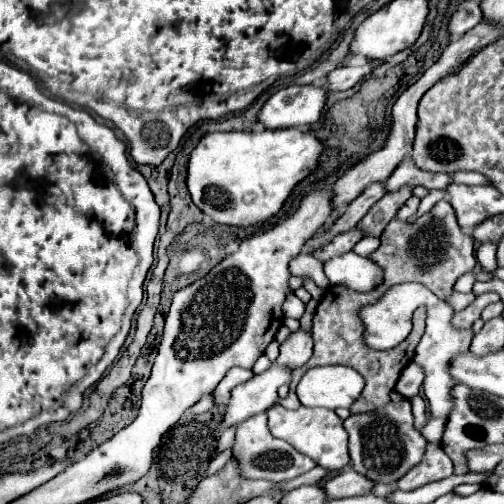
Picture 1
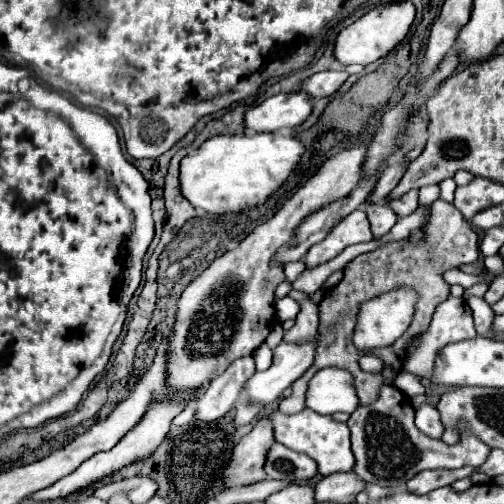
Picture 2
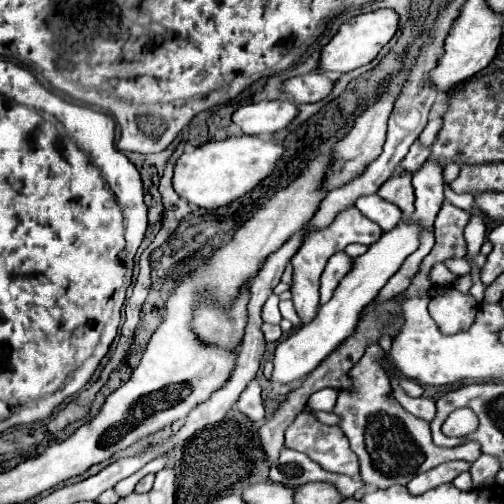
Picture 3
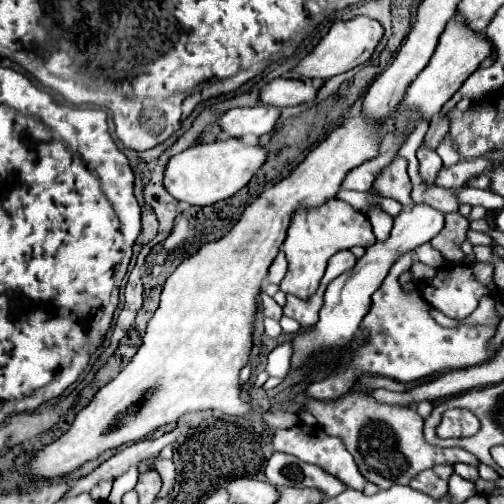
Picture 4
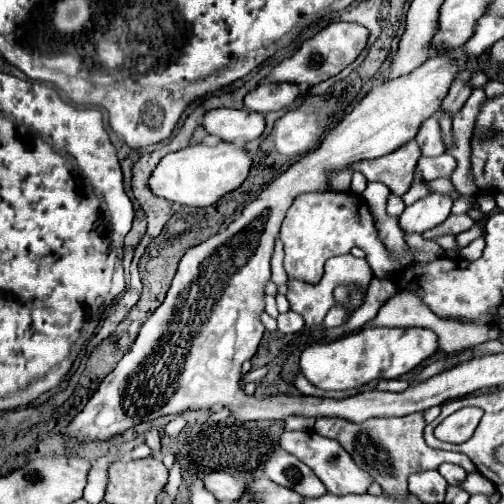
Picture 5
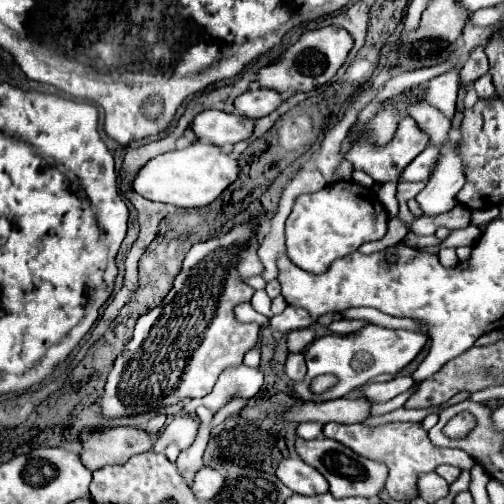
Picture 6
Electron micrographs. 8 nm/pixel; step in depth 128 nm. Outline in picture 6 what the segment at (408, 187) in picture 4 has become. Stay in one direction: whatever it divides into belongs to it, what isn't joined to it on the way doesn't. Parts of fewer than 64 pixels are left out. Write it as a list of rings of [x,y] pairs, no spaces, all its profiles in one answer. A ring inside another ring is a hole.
[[[406,116],[406,118],[402,118],[402,120],[398,122],[398,130],[396,130],[392,142],[388,142],[388,144],[382,146],[382,148],[374,148],[368,140],[360,140],[358,144],[354,144],[354,146],[350,148],[350,152],[344,154],[344,158],[352,164],[354,170],[366,172],[366,174],[372,176],[372,180],[378,182],[378,184],[386,184],[388,180],[398,182],[400,172],[402,172],[426,146],[428,146],[428,136],[416,126],[416,122],[414,122],[410,116]]]

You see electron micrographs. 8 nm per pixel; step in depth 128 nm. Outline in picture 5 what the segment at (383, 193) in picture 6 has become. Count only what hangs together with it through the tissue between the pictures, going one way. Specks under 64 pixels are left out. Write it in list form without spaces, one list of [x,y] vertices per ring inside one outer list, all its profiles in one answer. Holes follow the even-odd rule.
[[[394,194],[388,196],[388,214],[390,214],[390,216],[396,216],[396,218],[398,218],[404,208],[406,208],[406,206],[404,206],[404,202],[402,202],[400,196],[394,196]]]

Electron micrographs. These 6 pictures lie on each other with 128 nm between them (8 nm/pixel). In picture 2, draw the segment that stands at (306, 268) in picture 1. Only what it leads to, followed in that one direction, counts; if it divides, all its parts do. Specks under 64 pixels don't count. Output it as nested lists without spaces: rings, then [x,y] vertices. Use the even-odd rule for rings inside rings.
[[[298,260],[298,262],[292,262],[292,264],[284,266],[284,274],[286,274],[286,280],[288,280],[288,282],[294,282],[294,280],[298,278],[298,274],[300,274],[304,268],[306,268],[306,264],[304,264],[302,260]]]

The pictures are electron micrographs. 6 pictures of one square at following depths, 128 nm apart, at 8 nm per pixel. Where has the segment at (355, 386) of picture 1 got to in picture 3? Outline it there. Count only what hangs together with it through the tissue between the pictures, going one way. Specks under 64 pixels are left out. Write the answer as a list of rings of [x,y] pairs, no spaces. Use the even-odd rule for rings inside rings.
[[[318,390],[310,396],[308,406],[312,412],[332,412],[332,408],[336,406],[336,398],[338,390]]]

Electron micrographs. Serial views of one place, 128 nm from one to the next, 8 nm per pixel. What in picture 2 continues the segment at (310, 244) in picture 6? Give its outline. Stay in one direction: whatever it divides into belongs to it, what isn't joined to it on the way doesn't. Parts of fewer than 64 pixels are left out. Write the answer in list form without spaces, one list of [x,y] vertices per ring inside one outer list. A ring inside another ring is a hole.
[[[356,210],[348,214],[322,242],[314,244],[306,254],[304,262],[308,268],[314,268],[318,264],[336,258],[344,248],[360,242],[370,242],[370,240],[372,240],[372,232],[370,232],[370,222],[366,218],[366,212]],[[308,298],[302,304],[302,310],[296,318],[296,324],[284,332],[284,342],[288,344],[304,344],[304,340],[312,340],[318,332],[318,306]]]

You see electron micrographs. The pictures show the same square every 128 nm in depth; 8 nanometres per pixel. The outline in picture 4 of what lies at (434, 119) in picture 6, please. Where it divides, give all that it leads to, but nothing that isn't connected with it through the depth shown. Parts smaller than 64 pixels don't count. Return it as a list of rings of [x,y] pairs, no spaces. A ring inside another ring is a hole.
[[[420,148],[418,150],[418,162],[420,162],[420,168],[418,168],[418,174],[422,178],[422,184],[424,186],[434,186],[436,184],[436,176],[442,168],[442,160],[436,152],[428,150],[428,148]]]

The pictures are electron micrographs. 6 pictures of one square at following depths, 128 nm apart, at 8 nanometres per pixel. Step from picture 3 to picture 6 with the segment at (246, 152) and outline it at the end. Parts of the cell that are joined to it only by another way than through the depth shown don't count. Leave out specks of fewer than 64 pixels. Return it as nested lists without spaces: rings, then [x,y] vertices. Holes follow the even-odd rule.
[[[194,142],[184,150],[172,150],[152,158],[136,176],[134,190],[154,202],[174,204],[178,208],[198,208],[214,202],[236,178],[240,166],[238,160],[222,152],[214,144]]]

